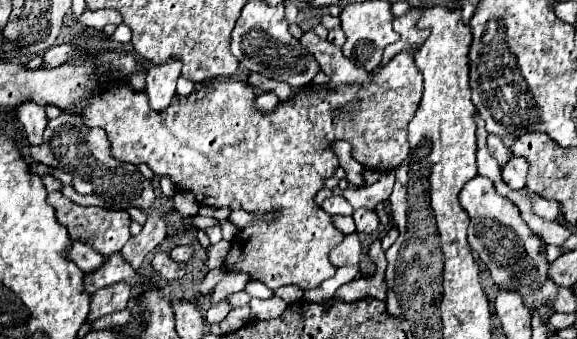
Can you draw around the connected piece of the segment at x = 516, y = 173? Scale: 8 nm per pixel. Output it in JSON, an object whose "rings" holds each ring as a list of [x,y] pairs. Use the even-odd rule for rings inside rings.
{"rings":[[[512,156],[508,164],[502,166],[502,178],[514,190],[522,190],[526,186],[526,176],[528,176],[528,162],[524,158]]]}

